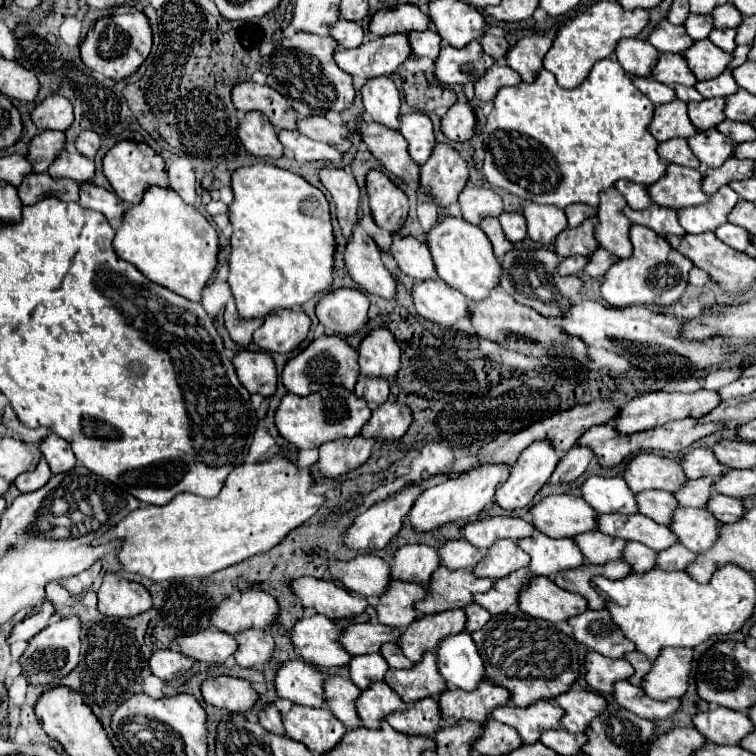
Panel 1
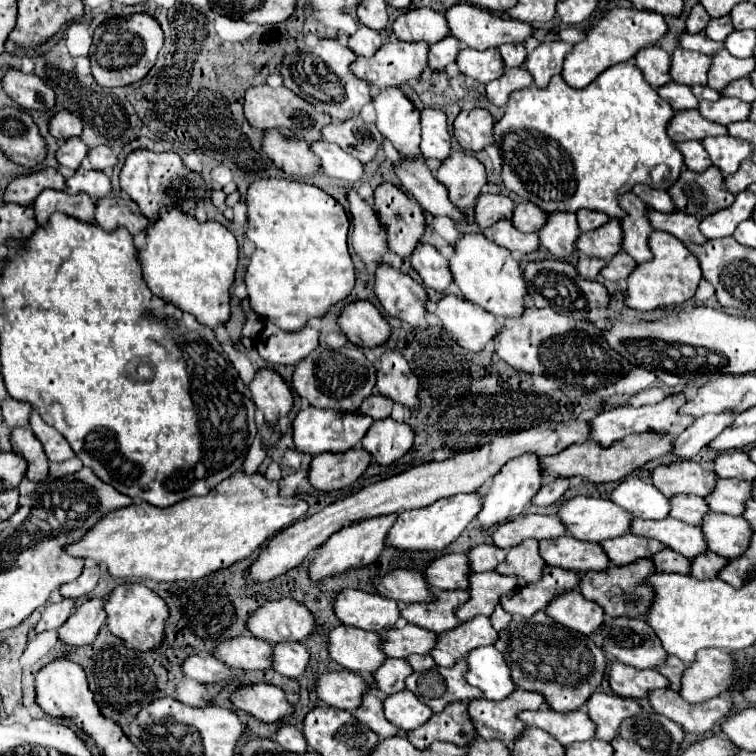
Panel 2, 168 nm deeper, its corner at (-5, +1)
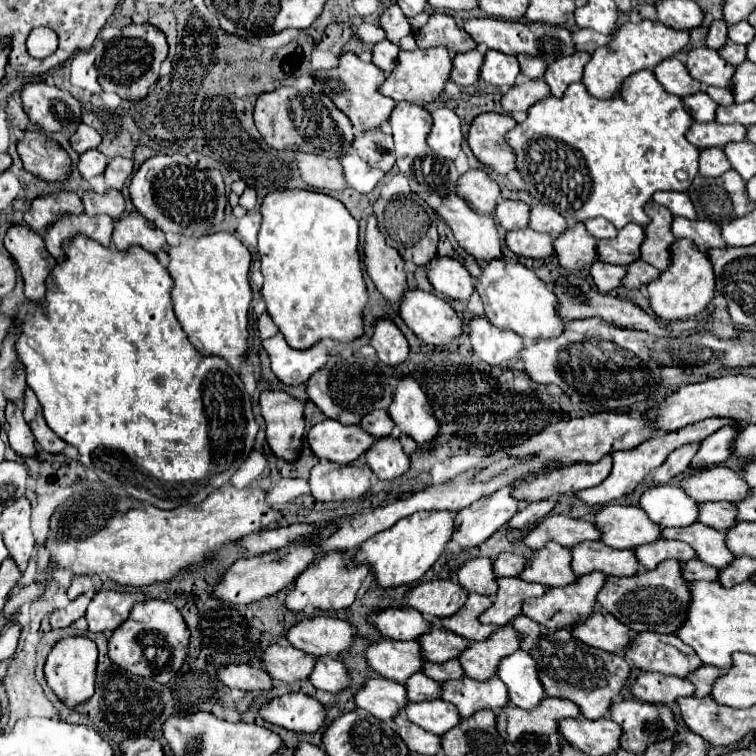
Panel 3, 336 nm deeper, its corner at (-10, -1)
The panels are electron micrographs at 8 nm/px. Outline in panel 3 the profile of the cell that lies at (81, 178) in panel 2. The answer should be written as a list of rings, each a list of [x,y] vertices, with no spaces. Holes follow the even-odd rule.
[[[109,190],[107,194],[85,192],[83,204],[85,204],[85,214],[91,214],[91,216],[107,214],[113,218],[113,222],[125,216],[125,200],[119,190]]]

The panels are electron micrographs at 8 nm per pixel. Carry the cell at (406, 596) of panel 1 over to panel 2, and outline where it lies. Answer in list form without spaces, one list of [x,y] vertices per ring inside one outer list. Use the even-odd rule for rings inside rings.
[[[436,590],[432,604],[404,604],[400,608],[400,616],[410,624],[442,634],[460,624],[454,616],[454,608],[466,600],[468,592],[464,590]]]

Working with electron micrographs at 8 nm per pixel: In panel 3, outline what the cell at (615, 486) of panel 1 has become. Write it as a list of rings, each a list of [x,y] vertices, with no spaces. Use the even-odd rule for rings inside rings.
[[[659,484],[647,488],[639,506],[661,528],[691,526],[699,516],[699,502],[695,502],[689,494],[685,494],[683,488],[675,484]]]

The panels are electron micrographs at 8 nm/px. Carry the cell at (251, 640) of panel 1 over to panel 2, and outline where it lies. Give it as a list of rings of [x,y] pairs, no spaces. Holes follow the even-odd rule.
[[[284,642],[284,644],[272,644],[274,658],[272,658],[272,670],[276,670],[282,676],[296,678],[304,672],[308,664],[308,652],[300,642]]]

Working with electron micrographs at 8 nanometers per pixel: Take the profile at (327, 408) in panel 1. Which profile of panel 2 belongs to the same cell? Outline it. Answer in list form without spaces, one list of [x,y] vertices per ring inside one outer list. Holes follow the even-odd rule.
[[[306,406],[302,408],[294,422],[294,444],[300,452],[306,454],[320,454],[320,452],[346,452],[354,446],[360,444],[360,440],[364,438],[366,430],[370,428],[374,420],[370,420],[370,416],[362,416],[360,412],[354,414],[338,414],[334,410],[324,410],[324,408],[314,408],[314,406]]]

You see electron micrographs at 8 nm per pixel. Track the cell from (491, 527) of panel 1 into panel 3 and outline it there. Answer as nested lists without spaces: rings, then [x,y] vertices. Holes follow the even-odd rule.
[[[547,516],[541,524],[537,524],[527,538],[523,540],[531,550],[535,548],[543,548],[547,542],[555,540],[561,546],[573,548],[581,542],[589,542],[589,540],[599,540],[599,528],[593,526],[593,522],[587,520],[575,520],[569,516]]]

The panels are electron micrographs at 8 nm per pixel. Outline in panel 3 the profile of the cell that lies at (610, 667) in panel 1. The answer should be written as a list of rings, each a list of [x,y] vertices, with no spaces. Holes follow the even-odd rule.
[[[643,672],[631,686],[631,692],[635,698],[649,704],[673,704],[681,696],[693,696],[695,686],[687,678]]]

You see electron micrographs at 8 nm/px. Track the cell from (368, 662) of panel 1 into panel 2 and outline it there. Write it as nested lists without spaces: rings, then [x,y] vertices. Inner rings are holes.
[[[388,658],[382,664],[382,668],[376,668],[372,672],[372,678],[374,678],[378,690],[382,690],[384,694],[394,694],[394,692],[400,692],[404,688],[404,680],[410,674],[412,674],[412,668],[406,660]]]

